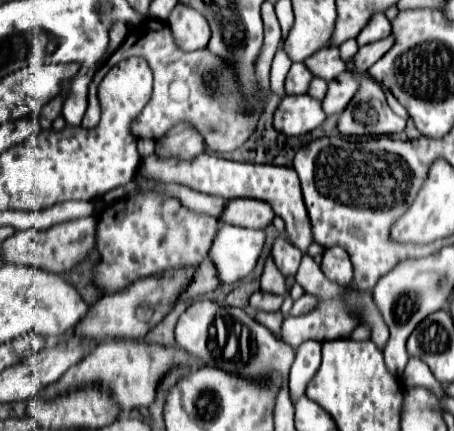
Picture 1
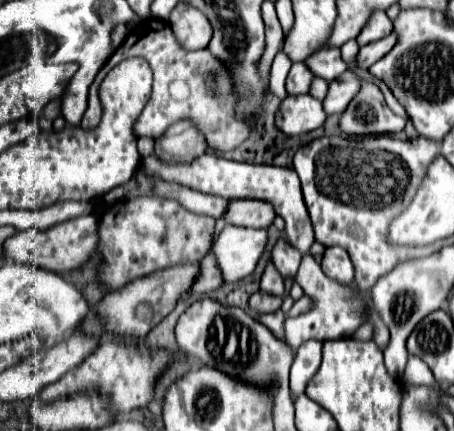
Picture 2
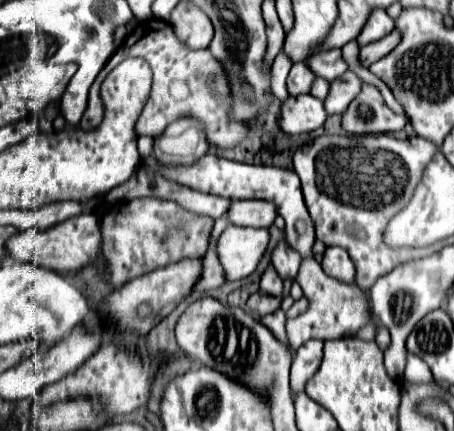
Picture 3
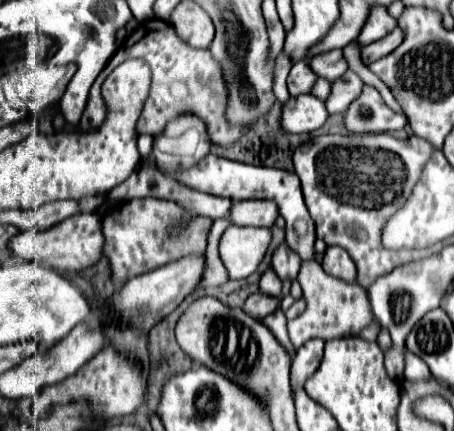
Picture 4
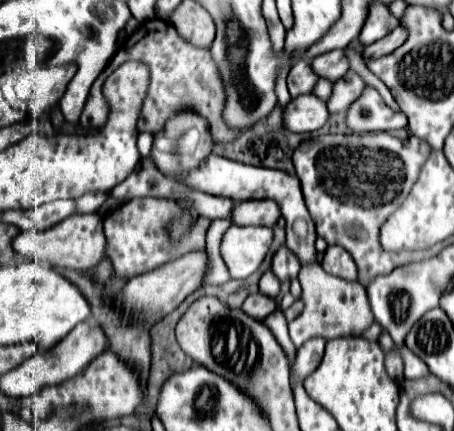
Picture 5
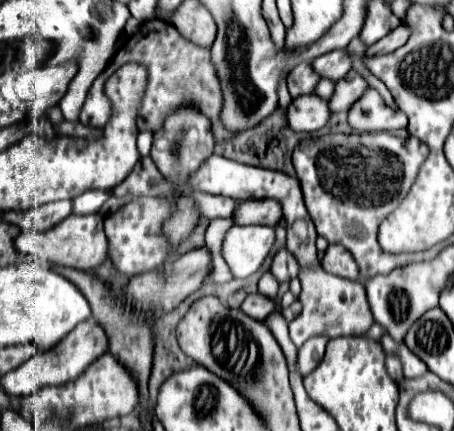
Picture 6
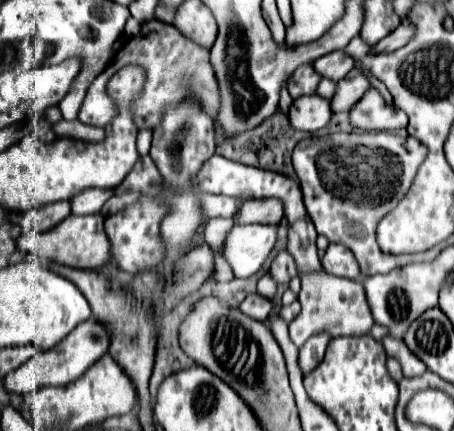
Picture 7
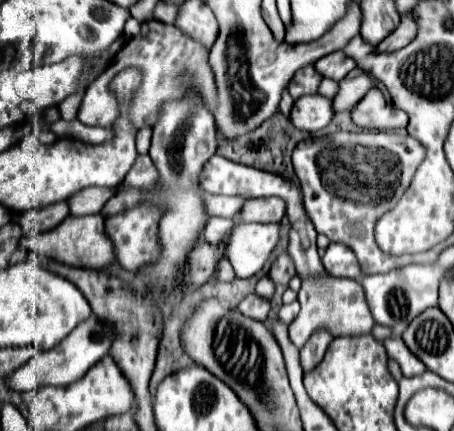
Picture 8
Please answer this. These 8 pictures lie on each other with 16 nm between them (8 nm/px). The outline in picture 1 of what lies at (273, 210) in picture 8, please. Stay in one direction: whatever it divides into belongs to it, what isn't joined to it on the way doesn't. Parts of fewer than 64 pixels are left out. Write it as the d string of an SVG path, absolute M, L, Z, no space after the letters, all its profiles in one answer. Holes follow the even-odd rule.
M236 198L228 200L222 220L234 226L244 226L244 228L266 228L274 220L274 212L270 204L264 204L262 200L252 200L252 198Z

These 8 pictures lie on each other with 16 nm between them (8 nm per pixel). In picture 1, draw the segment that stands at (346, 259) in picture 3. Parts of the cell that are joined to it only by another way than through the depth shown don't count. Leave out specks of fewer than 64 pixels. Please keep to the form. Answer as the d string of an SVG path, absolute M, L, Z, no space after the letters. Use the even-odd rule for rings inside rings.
M334 246L334 248L326 248L324 250L324 258L322 258L322 270L330 280L336 280L338 284L350 286L352 278L354 278L354 268L350 262L350 256L344 248Z

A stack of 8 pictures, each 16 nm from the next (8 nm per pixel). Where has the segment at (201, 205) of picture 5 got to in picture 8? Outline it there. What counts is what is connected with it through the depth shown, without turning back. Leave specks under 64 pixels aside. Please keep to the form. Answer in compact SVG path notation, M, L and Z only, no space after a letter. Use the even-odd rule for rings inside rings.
M204 194L204 200L208 200L208 212L210 216L222 216L222 218L230 218L230 220L238 220L240 218L240 210L242 204L246 202L244 198L226 198L226 196L212 196L212 194Z

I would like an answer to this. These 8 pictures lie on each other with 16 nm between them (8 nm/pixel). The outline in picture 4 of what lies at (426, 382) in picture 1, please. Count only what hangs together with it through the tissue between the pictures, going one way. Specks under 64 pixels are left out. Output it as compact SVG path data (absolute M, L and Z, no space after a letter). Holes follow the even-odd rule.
M408 352L408 372L404 372L406 380L424 380L424 376L430 376L428 366L424 360L416 358L412 352Z

